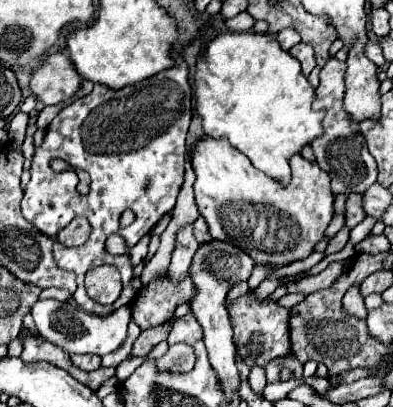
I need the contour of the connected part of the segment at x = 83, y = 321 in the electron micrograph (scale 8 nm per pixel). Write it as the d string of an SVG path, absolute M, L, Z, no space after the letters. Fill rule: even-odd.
M37 301L31 309L31 315L35 319L35 325L41 333L41 337L45 337L47 341L51 341L53 345L59 345L61 349L65 349L69 355L73 353L93 353L93 355L107 355L117 351L125 337L127 337L127 323L131 321L131 311L127 307L117 309L115 313L111 313L109 317L95 317L83 309L79 309L79 305L75 305L75 301Z

